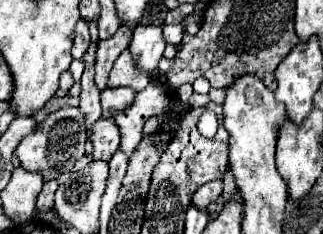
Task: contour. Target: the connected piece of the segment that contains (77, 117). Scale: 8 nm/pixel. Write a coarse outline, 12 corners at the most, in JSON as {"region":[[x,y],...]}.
{"region":[[64,106],[18,144],[44,182],[84,156],[84,114]]}

